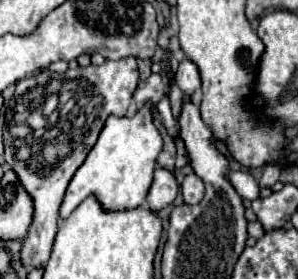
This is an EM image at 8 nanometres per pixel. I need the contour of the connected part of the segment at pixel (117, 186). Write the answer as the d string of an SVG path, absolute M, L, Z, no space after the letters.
M151 106L141 108L133 118L117 118L109 116L105 128L99 134L97 144L87 154L83 166L75 172L65 200L59 208L61 220L65 220L87 196L95 196L103 210L119 212L119 210L133 210L143 206L147 192L151 188L155 160L163 148L161 136L153 124Z

